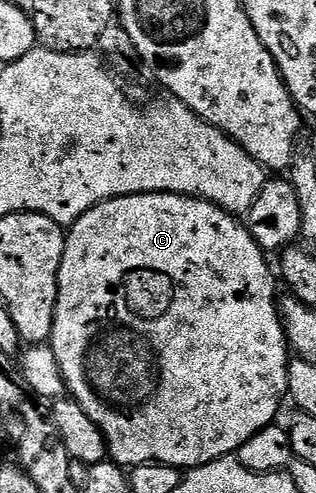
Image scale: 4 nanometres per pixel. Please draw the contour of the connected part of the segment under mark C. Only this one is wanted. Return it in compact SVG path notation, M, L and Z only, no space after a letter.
M150 192L150 193L149 193L149 194L137 194L137 195L136 195L136 196L118 196L118 197L117 197L117 198L113 198L113 199L112 199L112 200L106 200L106 201L105 201L105 202L101 202L101 203L100 203L100 204L98 204L98 205L97 205L97 206L93 206L93 210L89 210L89 211L88 211L88 212L86 212L86 214L84 214L84 215L83 215L83 217L81 217L81 218L80 218L80 220L79 220L79 221L77 221L77 223L76 223L76 224L73 224L73 225L70 225L70 228L69 228L69 231L68 231L68 232L67 232L67 233L66 233L66 237L67 237L67 245L66 245L66 246L65 246L65 250L64 250L64 251L63 251L63 261L62 261L62 262L61 262L61 270L60 270L60 271L59 271L59 297L58 297L58 298L57 298L57 306L56 306L56 307L55 307L55 321L54 321L54 322L53 322L53 330L52 330L52 332L51 332L51 339L50 339L50 341L49 341L49 347L50 347L50 348L51 348L51 349L52 349L52 350L53 350L53 354L54 354L54 355L55 355L55 357L56 357L56 358L57 358L57 362L58 362L58 363L59 363L59 365L60 365L60 366L61 366L61 374L62 374L62 375L63 375L63 380L64 380L64 381L66 381L66 383L67 383L67 391L68 391L68 393L70 393L70 395L71 395L71 396L72 396L72 397L73 397L73 398L74 398L74 400L76 400L76 402L78 402L78 404L80 404L80 405L81 405L81 406L82 406L82 407L83 407L83 409L84 409L84 410L85 410L85 412L86 412L86 413L87 413L87 414L89 414L89 416L90 416L90 417L91 417L91 418L93 418L93 420L94 420L94 421L95 421L95 422L97 422L97 424L98 424L98 426L99 426L99 428L100 428L100 429L102 429L102 431L103 431L103 433L104 433L104 435L105 435L105 436L106 436L106 437L107 437L107 440L108 440L108 447L109 447L109 456L110 456L110 459L111 459L111 460L112 460L112 461L114 461L114 463L116 463L116 464L118 464L118 465L120 465L120 466L134 466L134 465L137 465L137 464L168 464L168 465L169 465L169 466L173 466L173 467L174 467L174 468L177 468L177 469L180 469L180 470L190 470L190 469L192 469L192 468L200 468L200 466L202 466L202 465L203 465L203 464L208 464L208 463L209 463L209 462L213 462L213 461L214 461L214 460L221 460L221 459L224 459L224 458L227 458L227 457L230 457L230 456L231 456L231 455L232 455L232 454L235 454L235 453L238 453L238 450L239 450L239 448L240 448L240 447L241 447L241 446L245 446L245 442L249 442L249 438L253 438L253 434L257 434L257 433L258 433L258 432L259 432L259 431L261 431L261 430L262 430L262 428L269 428L269 427L272 427L272 425L274 425L274 424L275 424L275 423L276 423L276 420L275 420L275 415L277 415L277 414L278 414L278 412L279 412L279 407L281 407L281 406L282 406L282 404L283 404L283 396L284 396L284 400L285 400L285 397L286 397L286 396L287 396L287 395L288 395L288 392L289 392L289 389L288 389L288 387L287 387L287 369L288 369L288 367L289 367L289 355L288 355L288 356L287 356L287 352L288 352L288 353L289 353L289 345L288 345L288 342L287 342L287 329L286 329L286 328L284 328L284 327L283 327L283 317L282 317L282 315L281 315L281 304L280 304L280 301L279 301L279 300L278 300L278 299L277 299L277 300L276 300L276 301L275 301L275 276L274 276L274 274L273 274L273 273L271 273L271 268L270 268L270 266L269 266L269 265L267 265L267 260L268 260L268 257L267 257L267 256L266 256L266 255L265 255L265 253L264 253L264 251L263 251L263 249L262 249L262 248L260 248L260 247L259 247L259 244L258 244L258 242L256 242L256 240L255 240L255 239L254 239L254 238L252 238L252 237L251 237L251 232L250 232L250 231L249 231L249 230L248 230L248 229L247 229L247 226L246 226L246 223L244 223L244 221L243 221L243 220L242 220L242 219L239 219L239 218L236 218L236 217L235 217L235 216L234 216L234 215L232 215L232 213L229 213L229 212L227 212L227 211L225 211L225 210L224 210L224 208L219 208L219 207L218 207L218 206L216 206L216 204L210 204L210 202L209 202L209 201L208 201L208 200L201 200L201 199L199 199L199 197L197 197L197 196L182 196L182 195L181 195L181 194L173 194L173 193L172 193L172 192Z

